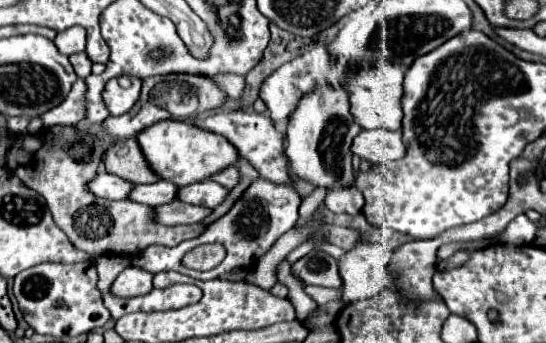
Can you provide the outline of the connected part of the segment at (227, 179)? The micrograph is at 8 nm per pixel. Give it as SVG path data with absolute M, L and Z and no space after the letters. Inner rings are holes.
M226 167L226 169L222 169L222 171L218 171L218 173L214 173L212 177L210 177L210 181L216 181L216 183L220 183L222 187L226 187L226 189L232 189L234 185L236 185L236 181L238 181L238 171L236 171L236 167Z

